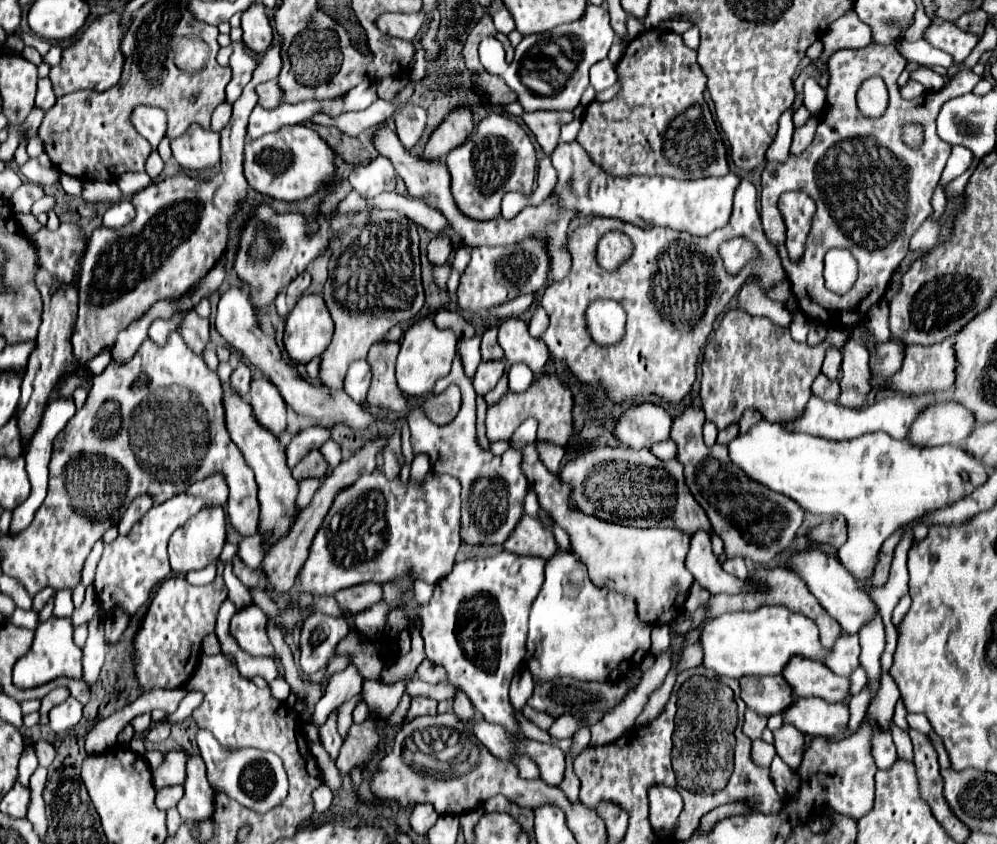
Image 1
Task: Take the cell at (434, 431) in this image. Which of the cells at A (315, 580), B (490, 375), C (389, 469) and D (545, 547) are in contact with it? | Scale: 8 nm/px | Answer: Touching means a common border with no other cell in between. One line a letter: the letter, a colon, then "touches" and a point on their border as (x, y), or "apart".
A: touches (460, 497)
B: touches (473, 387)
C: apart
D: touches (511, 531)

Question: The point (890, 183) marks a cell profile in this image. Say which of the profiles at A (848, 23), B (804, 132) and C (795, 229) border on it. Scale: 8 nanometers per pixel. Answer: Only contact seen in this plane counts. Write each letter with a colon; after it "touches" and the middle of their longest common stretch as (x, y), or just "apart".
A: touches (845, 48)
B: touches (809, 143)
C: touches (791, 191)

